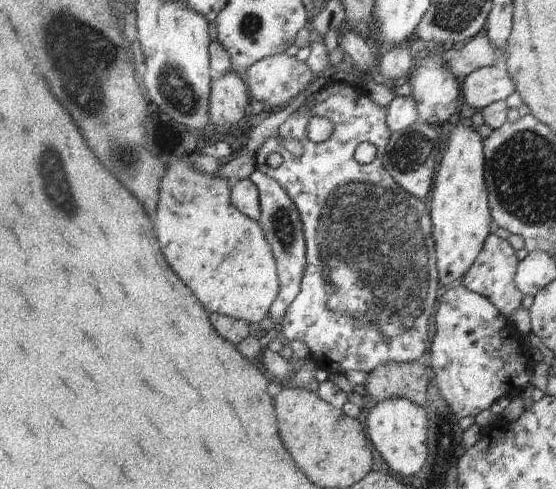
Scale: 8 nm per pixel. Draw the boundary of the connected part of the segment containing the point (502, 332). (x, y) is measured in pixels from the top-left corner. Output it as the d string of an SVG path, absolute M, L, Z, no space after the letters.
M460 283L448 287L440 298L440 305L433 317L434 332L428 344L430 349L430 369L433 373L435 388L447 405L449 412L456 418L476 417L480 411L489 409L499 398L514 399L525 389L530 381L534 362L530 358L525 335L521 335L510 325L509 318L500 313L480 294L468 291Z

